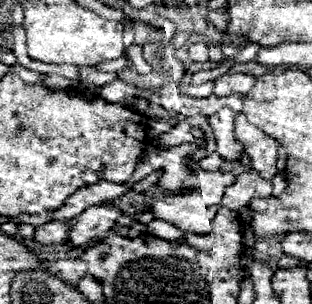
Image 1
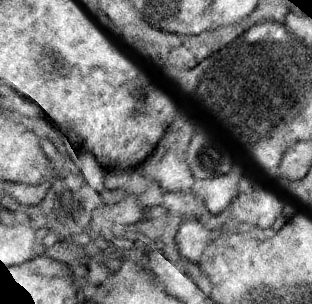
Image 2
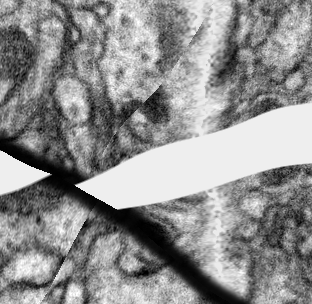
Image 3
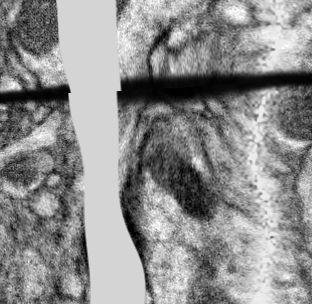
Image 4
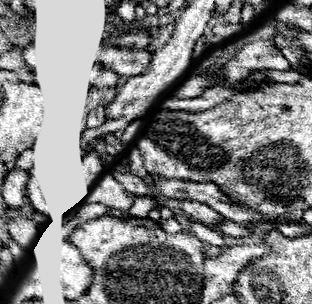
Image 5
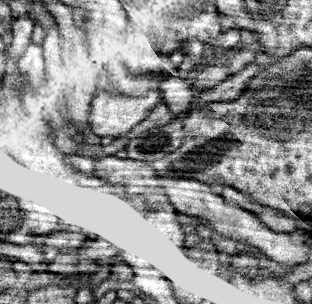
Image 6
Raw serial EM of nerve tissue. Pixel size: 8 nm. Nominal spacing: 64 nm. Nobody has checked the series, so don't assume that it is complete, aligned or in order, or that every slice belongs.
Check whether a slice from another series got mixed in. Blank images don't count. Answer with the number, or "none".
none

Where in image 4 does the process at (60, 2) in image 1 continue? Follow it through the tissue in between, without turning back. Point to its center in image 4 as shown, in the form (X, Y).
(36, 276)

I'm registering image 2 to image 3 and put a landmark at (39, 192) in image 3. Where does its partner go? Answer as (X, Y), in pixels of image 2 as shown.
(260, 123)

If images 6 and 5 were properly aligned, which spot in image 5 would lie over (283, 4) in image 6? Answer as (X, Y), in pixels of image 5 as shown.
(276, 277)

